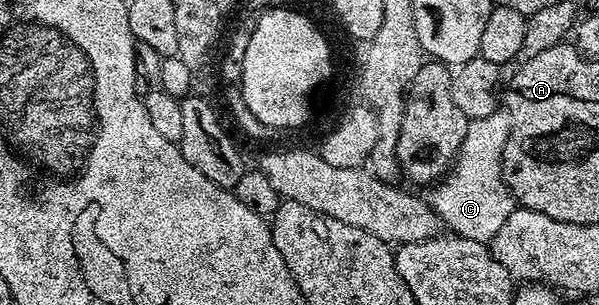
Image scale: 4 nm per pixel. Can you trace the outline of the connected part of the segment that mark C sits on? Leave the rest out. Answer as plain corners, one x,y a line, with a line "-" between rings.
504,109
492,111
487,117
472,120
464,135
453,170
448,172
439,184
428,190
430,191
429,195
427,194
429,206
440,217
442,224
448,230
449,228
452,230
450,232
454,236
488,244
495,237
495,233
499,233
499,228
505,224
507,217
511,217
511,213
515,210
513,194
509,192
509,187
501,176
501,154
510,129
511,117

